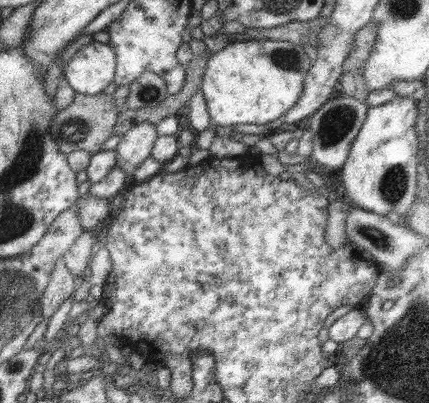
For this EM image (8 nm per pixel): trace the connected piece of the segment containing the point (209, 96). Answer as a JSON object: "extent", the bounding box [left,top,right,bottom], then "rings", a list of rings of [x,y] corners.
{"extent":[202,40,310,126],"rings":[[[284,40],[232,41],[208,58],[202,92],[212,126],[266,124],[288,112],[296,104],[304,86],[310,60],[302,45]]]}

